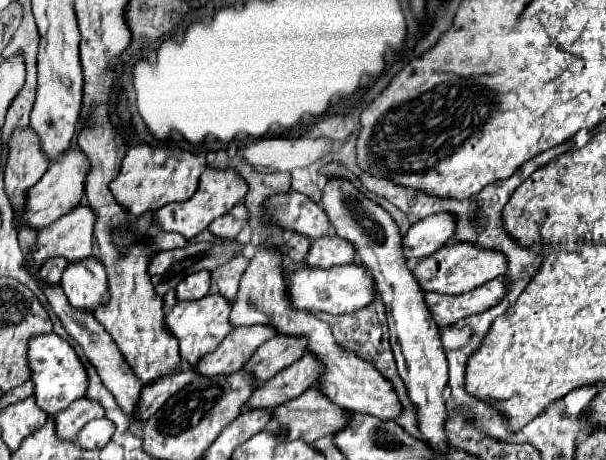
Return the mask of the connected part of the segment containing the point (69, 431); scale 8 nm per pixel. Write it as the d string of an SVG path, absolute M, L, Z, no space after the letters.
M88 398L76 400L74 404L70 404L70 408L66 408L66 412L58 412L58 416L54 416L56 434L60 440L74 442L84 424L102 416L104 416L104 408L94 400Z

